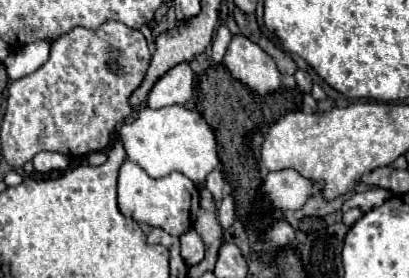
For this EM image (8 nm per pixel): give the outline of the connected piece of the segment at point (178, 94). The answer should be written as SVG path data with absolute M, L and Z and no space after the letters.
M187 62L177 64L165 76L157 80L147 96L149 108L165 108L173 104L185 104L193 92L193 72Z

